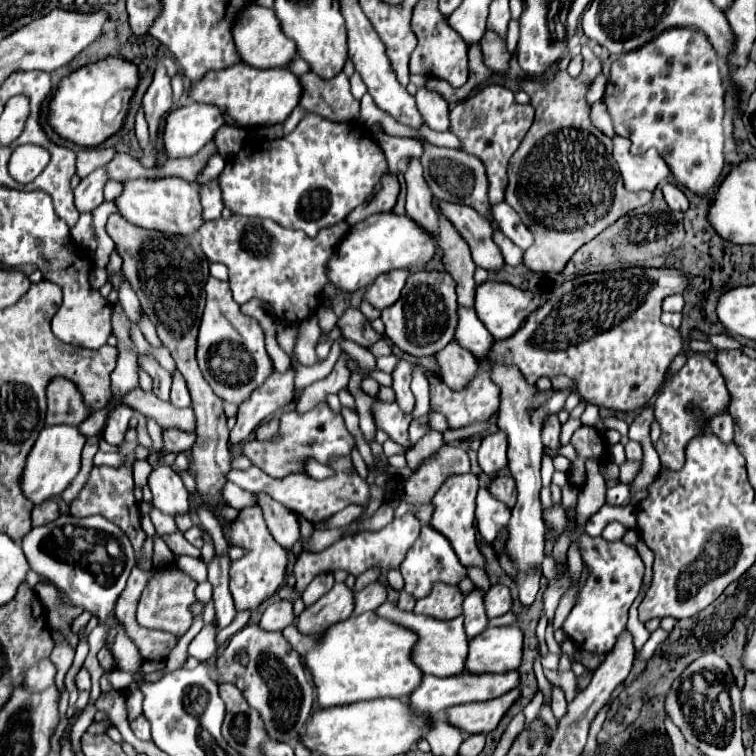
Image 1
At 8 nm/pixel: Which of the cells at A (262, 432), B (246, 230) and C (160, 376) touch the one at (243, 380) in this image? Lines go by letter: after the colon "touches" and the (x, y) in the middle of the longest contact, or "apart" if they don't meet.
A: apart
B: touches (232, 295)
C: apart

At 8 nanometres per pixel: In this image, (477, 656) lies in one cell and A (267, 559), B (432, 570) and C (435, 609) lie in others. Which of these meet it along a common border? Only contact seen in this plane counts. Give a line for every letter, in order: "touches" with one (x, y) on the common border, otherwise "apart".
A: apart
B: apart
C: apart

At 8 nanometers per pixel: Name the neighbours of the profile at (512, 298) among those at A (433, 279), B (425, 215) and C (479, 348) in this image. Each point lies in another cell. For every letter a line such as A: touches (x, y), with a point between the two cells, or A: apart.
A: apart
B: apart
C: touches (483, 324)

